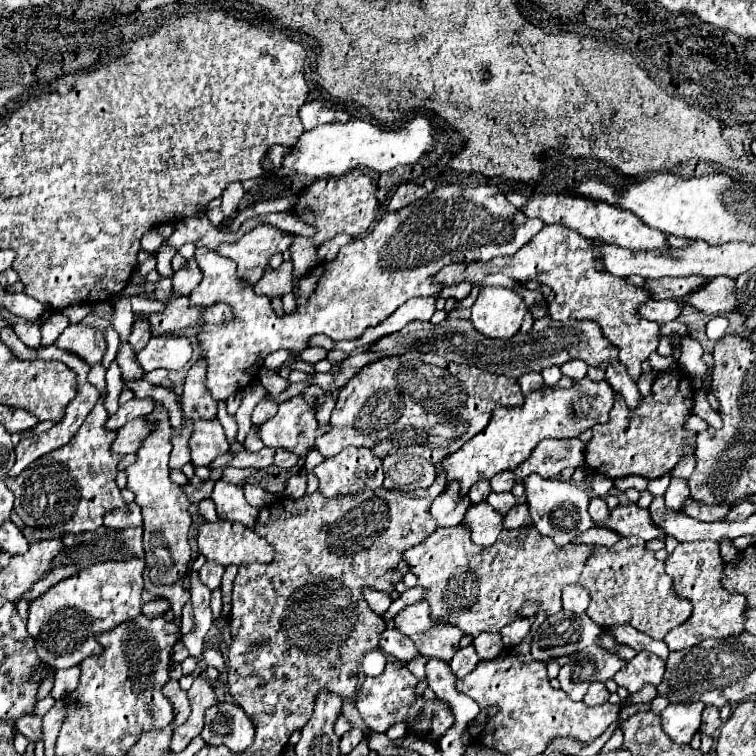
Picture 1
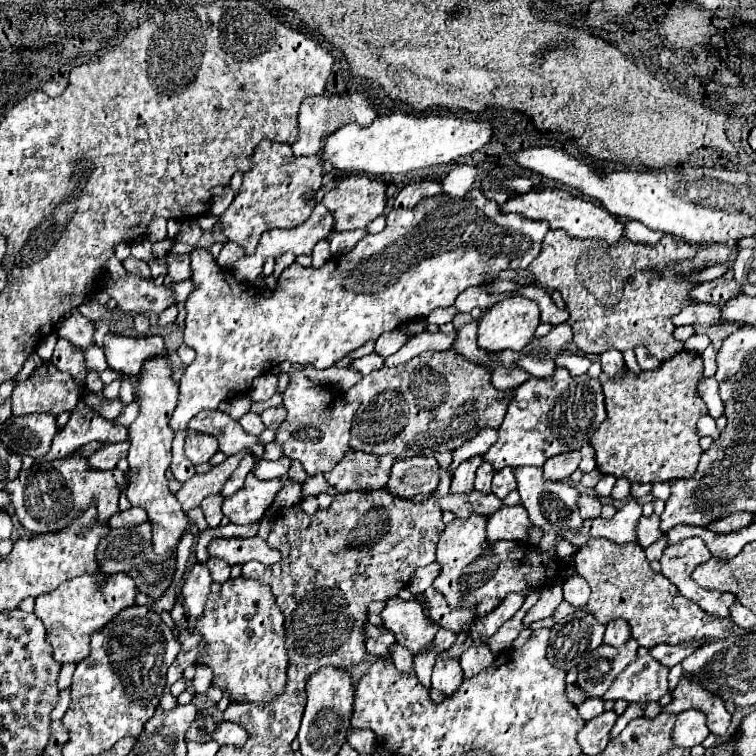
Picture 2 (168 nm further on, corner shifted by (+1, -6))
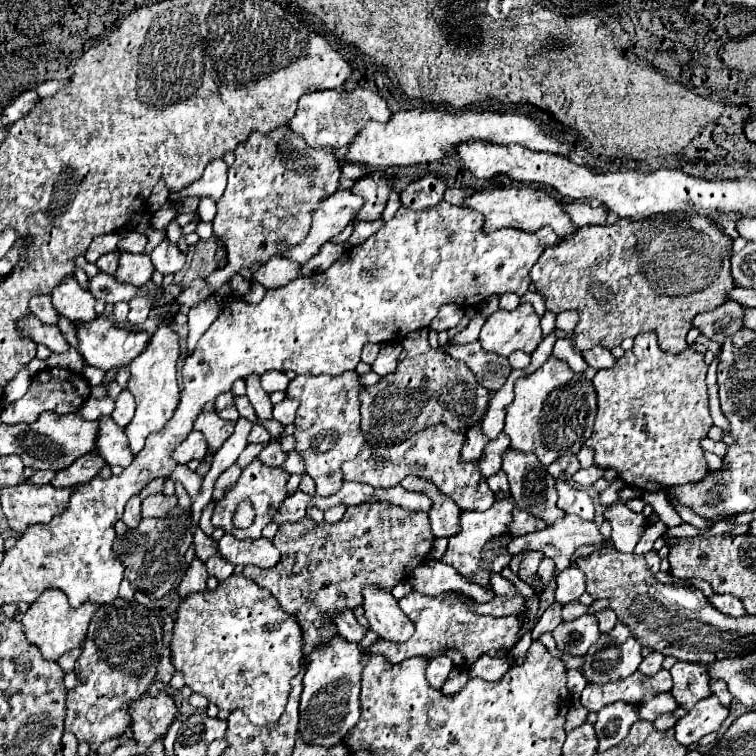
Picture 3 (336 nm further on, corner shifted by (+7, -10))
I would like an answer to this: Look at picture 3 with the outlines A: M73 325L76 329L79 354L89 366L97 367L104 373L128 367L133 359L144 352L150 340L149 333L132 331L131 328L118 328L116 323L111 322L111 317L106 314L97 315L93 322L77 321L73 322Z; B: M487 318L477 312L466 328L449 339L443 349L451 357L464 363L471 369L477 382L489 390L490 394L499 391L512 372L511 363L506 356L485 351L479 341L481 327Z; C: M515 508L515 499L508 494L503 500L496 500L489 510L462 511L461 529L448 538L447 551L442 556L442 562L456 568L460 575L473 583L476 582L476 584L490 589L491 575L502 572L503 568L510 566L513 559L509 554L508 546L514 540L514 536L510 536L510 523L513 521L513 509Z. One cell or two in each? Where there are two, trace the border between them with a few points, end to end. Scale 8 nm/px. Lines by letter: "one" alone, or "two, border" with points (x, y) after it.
A: one
B: two, border (478, 341), (463, 343), (448, 344)
C: one

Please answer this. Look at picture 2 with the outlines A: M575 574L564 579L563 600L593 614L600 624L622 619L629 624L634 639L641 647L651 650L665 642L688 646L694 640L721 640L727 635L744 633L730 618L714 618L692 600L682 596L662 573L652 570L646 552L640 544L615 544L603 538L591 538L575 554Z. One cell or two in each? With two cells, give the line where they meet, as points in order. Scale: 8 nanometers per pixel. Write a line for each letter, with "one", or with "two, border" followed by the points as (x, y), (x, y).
A: two, border (575, 573), (586, 583), (590, 590), (590, 596), (584, 608)

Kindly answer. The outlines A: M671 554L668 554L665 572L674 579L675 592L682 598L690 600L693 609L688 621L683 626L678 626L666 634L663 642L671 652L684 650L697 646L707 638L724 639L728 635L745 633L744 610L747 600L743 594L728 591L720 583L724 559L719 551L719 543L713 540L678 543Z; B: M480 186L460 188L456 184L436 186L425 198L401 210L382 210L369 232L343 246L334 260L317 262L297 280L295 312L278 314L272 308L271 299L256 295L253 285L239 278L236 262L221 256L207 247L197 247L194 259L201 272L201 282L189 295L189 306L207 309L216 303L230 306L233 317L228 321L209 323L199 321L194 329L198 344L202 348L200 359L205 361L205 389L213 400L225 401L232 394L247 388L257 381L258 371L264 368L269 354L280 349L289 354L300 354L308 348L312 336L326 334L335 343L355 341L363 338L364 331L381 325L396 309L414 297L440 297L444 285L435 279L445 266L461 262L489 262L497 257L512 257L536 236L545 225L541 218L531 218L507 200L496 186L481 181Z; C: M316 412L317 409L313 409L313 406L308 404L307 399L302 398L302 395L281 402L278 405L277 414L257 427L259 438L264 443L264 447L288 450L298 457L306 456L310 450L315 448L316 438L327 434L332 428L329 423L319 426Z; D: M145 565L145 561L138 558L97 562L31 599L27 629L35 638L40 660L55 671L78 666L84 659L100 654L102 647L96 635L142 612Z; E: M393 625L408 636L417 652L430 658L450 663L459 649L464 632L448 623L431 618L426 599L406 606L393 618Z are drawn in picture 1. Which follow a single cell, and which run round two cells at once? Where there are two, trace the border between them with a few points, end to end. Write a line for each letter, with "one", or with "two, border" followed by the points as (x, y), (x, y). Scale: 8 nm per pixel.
A: one
B: one
C: one
D: one
E: one

